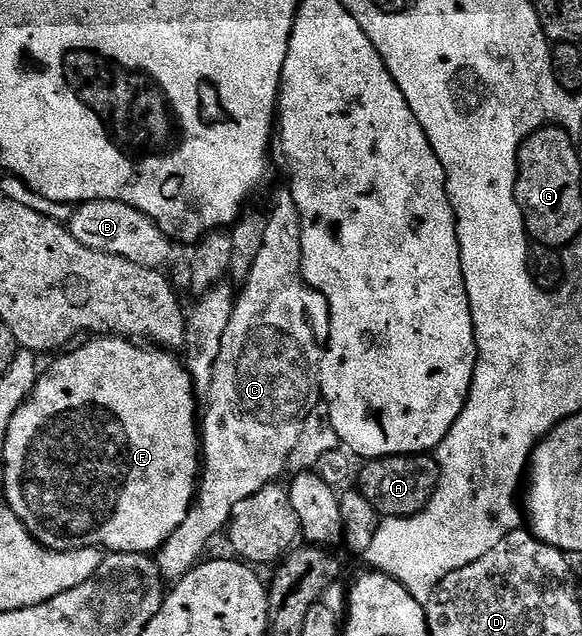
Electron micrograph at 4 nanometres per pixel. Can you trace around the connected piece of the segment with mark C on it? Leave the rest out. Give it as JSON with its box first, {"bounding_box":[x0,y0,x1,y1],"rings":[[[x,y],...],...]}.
{"bounding_box":[155,187,323,583],"rings":[[[281,187],[277,193],[277,198],[273,201],[274,209],[268,210],[265,218],[265,230],[263,231],[263,248],[259,250],[259,256],[255,258],[255,267],[251,267],[251,271],[247,275],[247,279],[240,286],[239,292],[236,294],[233,303],[233,314],[231,315],[231,323],[227,323],[227,331],[223,335],[223,347],[219,350],[219,359],[215,359],[215,379],[211,379],[211,395],[207,399],[206,407],[203,409],[203,464],[199,469],[199,484],[195,490],[195,496],[192,505],[189,507],[187,519],[183,519],[183,523],[179,527],[175,527],[175,531],[161,546],[156,554],[155,560],[157,566],[161,568],[161,576],[166,582],[176,583],[182,577],[187,576],[190,571],[206,556],[205,548],[209,545],[209,540],[216,535],[217,532],[224,530],[229,523],[229,516],[235,511],[238,503],[243,503],[243,499],[251,499],[251,495],[255,495],[255,491],[259,491],[263,487],[274,484],[278,480],[277,477],[281,472],[285,473],[291,451],[294,450],[299,440],[299,433],[303,428],[303,421],[310,414],[311,409],[322,400],[321,395],[321,359],[323,356],[323,345],[317,342],[317,337],[313,334],[313,329],[309,326],[309,313],[313,313],[318,308],[322,308],[323,302],[305,283],[305,276],[301,274],[301,216],[299,215],[299,207],[295,203],[293,194],[288,188]]]}

